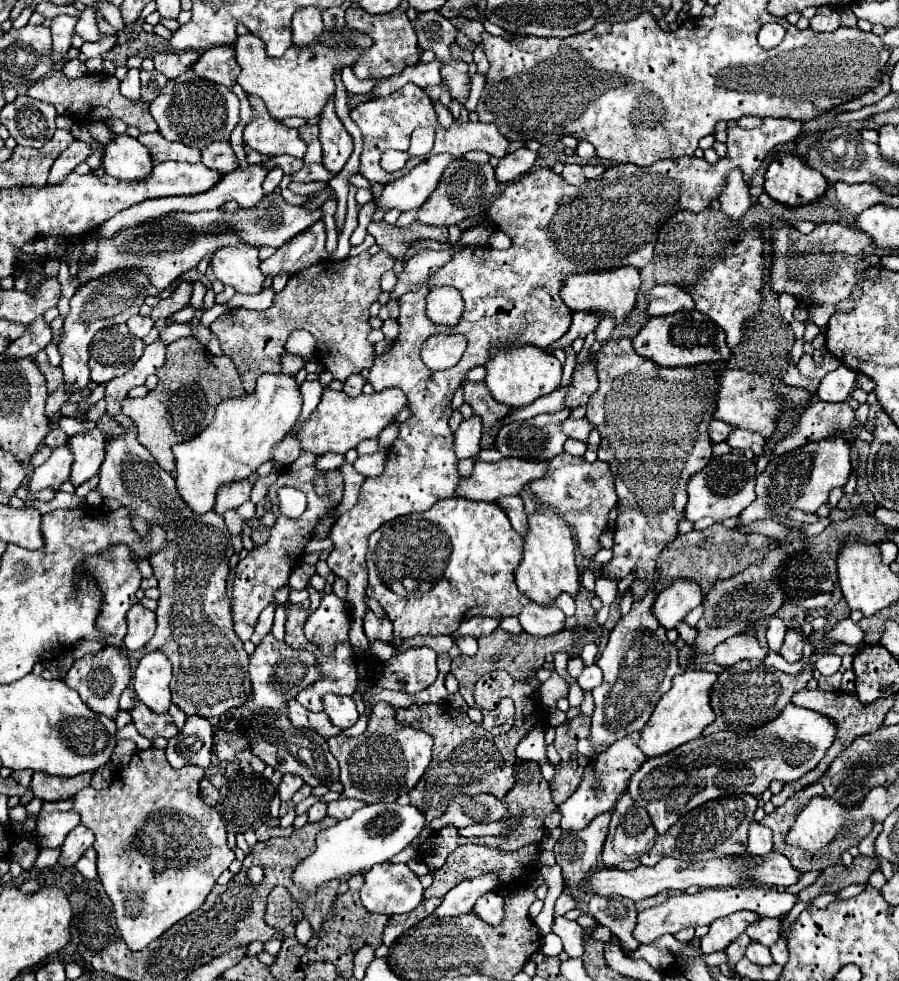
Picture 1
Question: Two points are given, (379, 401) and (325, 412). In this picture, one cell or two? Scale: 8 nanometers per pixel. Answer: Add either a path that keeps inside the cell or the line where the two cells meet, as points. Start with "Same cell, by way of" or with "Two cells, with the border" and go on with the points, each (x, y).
Same cell, by way of (351, 408)

